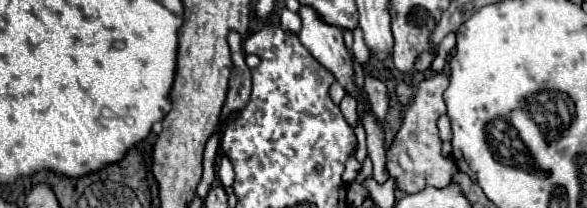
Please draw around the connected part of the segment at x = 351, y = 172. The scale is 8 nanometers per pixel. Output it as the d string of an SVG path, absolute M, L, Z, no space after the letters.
M350 157L348 163L346 163L346 171L344 171L342 179L344 179L346 183L352 183L352 181L358 177L360 169L362 169L362 163L360 163L356 157Z

